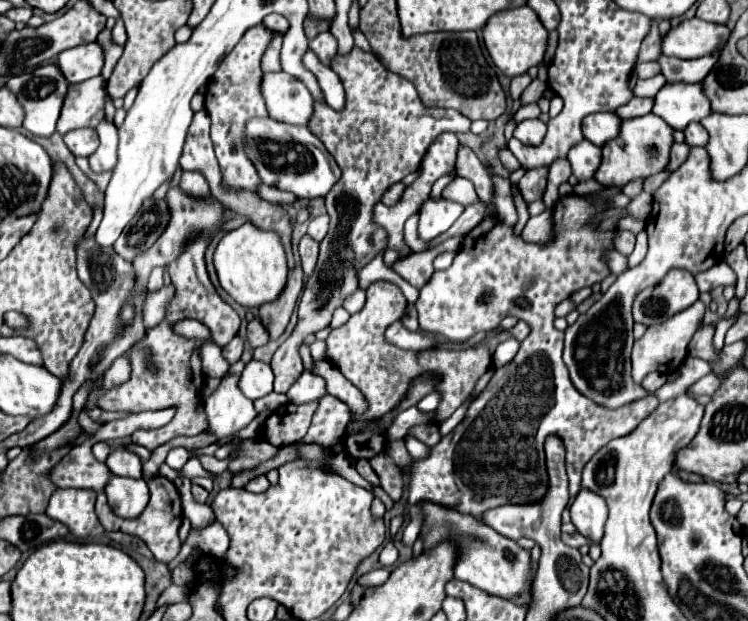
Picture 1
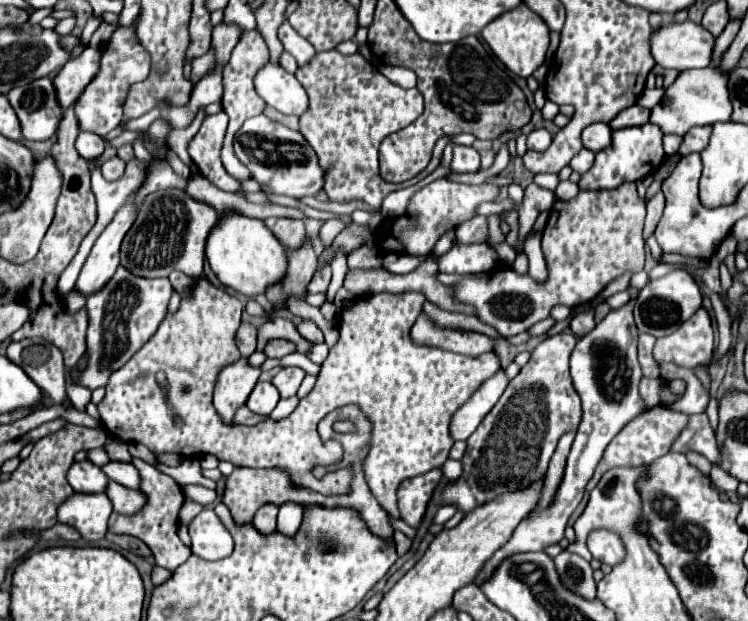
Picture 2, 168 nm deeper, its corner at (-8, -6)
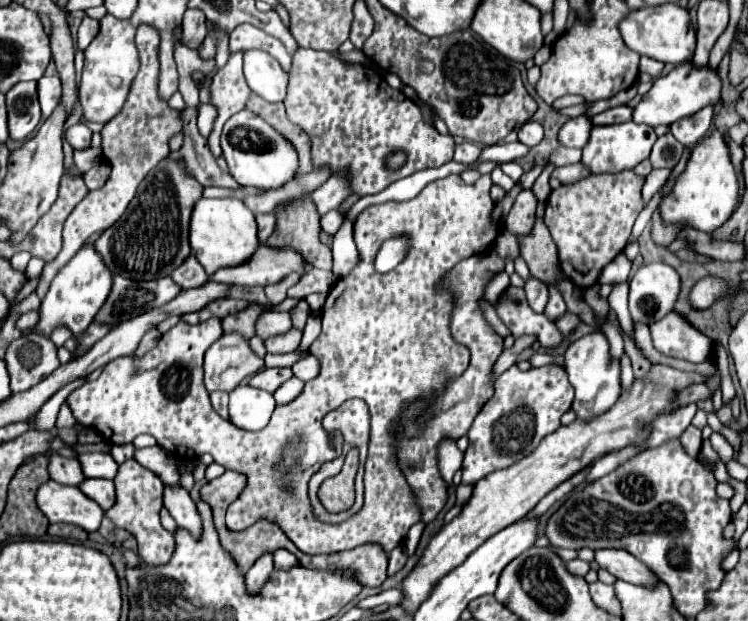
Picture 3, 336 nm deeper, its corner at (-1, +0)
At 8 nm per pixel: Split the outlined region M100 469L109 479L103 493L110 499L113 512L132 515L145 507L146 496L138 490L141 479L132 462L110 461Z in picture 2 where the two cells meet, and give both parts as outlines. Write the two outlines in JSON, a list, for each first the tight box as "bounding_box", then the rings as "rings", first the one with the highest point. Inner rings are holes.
[{"bounding_box":[100,461,141,489],"rings":[[[110,461],[102,465],[100,469],[109,480],[116,481],[116,483],[123,485],[123,487],[129,487],[129,489],[139,489],[141,479],[132,462]]]},{"bounding_box":[103,480,146,515],"rings":[[[109,480],[106,490],[103,491],[113,505],[113,512],[124,515],[139,513],[145,507],[146,496],[137,489],[129,489]]]}]

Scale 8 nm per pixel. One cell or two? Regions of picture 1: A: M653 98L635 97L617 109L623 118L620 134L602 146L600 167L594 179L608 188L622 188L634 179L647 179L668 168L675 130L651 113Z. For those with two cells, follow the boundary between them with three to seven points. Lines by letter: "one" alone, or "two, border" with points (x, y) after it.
A: two, border (650, 113), (647, 112), (640, 116), (623, 120)

